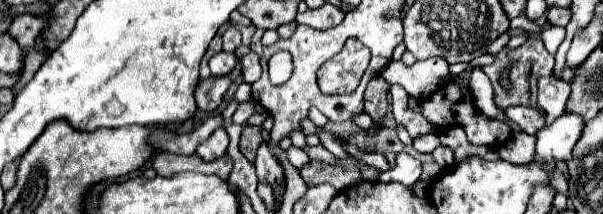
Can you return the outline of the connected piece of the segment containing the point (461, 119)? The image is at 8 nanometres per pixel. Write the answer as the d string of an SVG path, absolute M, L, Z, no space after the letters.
M456 79L448 81L438 93L426 97L426 101L422 101L422 115L426 115L426 119L434 125L436 131L444 131L444 129L450 129L450 127L462 127L470 139L470 143L474 145L488 145L488 147L502 147L504 141L510 137L512 133L512 127L496 117L486 117L482 115L476 105L474 105L474 99L470 93L462 93L462 89L456 85Z

